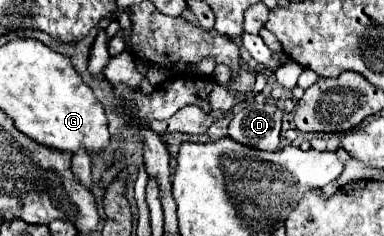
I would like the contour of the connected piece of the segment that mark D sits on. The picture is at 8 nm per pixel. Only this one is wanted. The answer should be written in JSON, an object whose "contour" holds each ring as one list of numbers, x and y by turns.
{"contour":[[248,102,228,124,228,136,240,144,260,148,260,150,278,150,280,126,284,112,272,104]]}

